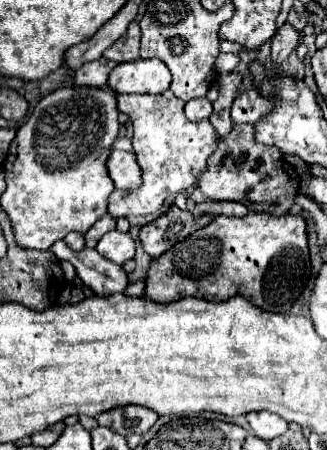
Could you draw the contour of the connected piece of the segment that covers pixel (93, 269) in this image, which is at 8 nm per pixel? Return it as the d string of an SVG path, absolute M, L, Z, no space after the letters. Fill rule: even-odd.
M63 239L55 241L53 247L49 249L57 259L69 261L77 269L77 277L93 289L97 295L113 295L113 293L123 293L127 287L127 273L119 267L113 265L111 261L105 261L95 249L83 247L81 251L73 251L67 247Z

